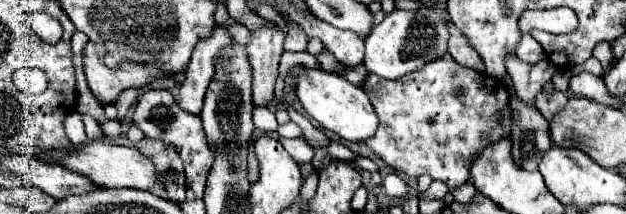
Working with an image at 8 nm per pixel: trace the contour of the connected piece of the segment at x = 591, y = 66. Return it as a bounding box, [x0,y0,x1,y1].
[571,56,604,76]

